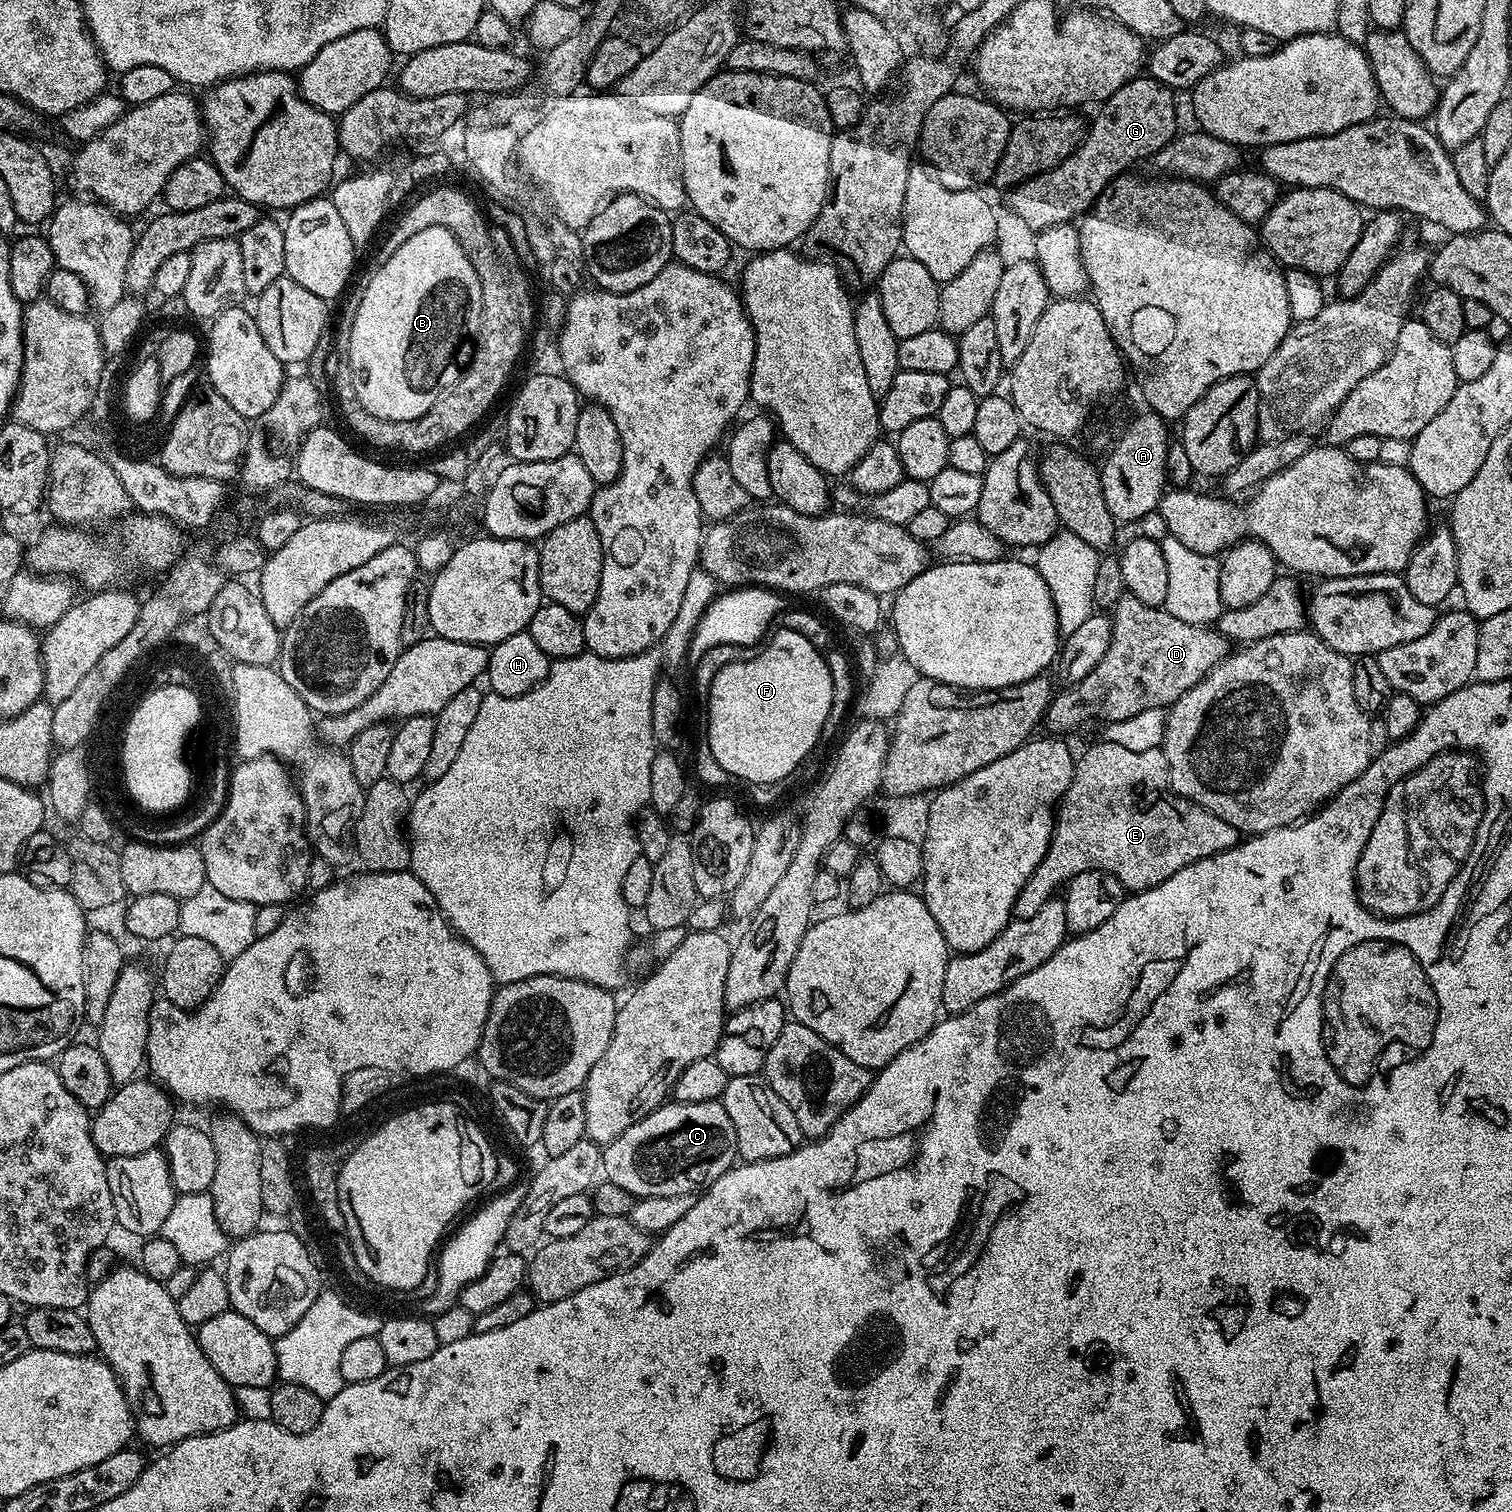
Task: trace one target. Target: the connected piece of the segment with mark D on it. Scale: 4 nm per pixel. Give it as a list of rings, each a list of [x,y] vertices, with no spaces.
[[[1121,594],[1116,600],[1116,609],[1110,612],[1112,617],[1112,637],[1106,654],[1102,654],[1102,662],[1077,684],[1066,691],[1057,691],[1048,703],[1046,724],[1053,728],[1053,733],[1064,734],[1075,724],[1084,724],[1087,720],[1111,722],[1134,718],[1142,710],[1151,708],[1167,709],[1178,702],[1186,690],[1190,690],[1198,682],[1202,682],[1230,655],[1230,642],[1221,632],[1213,627],[1199,624],[1187,624],[1174,618],[1164,608],[1151,608],[1146,602],[1138,602],[1138,598]]]

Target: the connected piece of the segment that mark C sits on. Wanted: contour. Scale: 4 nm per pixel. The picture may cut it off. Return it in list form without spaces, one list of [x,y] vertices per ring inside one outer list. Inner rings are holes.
[[[720,1100],[678,1104],[665,1102],[649,1111],[646,1118],[636,1120],[614,1142],[602,1152],[602,1172],[614,1186],[622,1186],[633,1198],[641,1196],[673,1196],[674,1194],[696,1194],[713,1184],[737,1163],[734,1122],[726,1114]]]

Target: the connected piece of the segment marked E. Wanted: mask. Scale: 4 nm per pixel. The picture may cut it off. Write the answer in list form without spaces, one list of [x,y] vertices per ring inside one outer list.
[[[1101,739],[1100,744],[1092,744],[1084,753],[1079,753],[1072,769],[1072,781],[1064,792],[1064,797],[1054,812],[1052,841],[1048,843],[1042,862],[1026,878],[1022,890],[1012,907],[1015,919],[1029,920],[1046,906],[1046,902],[1057,895],[1068,881],[1086,870],[1102,870],[1114,874],[1122,882],[1125,893],[1145,892],[1178,874],[1186,866],[1202,858],[1210,858],[1219,852],[1230,850],[1239,844],[1242,833],[1222,822],[1210,810],[1206,810],[1185,796],[1177,796],[1168,783],[1168,763],[1163,747],[1150,750],[1126,750],[1114,746],[1114,742]]]

